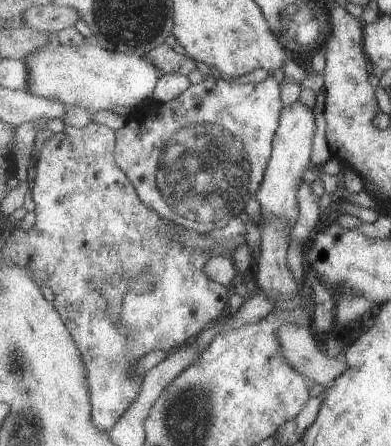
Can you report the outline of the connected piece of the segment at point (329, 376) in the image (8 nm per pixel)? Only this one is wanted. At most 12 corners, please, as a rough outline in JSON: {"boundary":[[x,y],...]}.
{"boundary":[[310,327],[278,331],[282,355],[325,389],[350,369]]}

